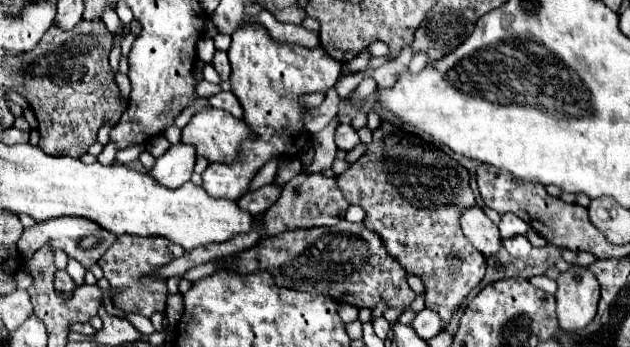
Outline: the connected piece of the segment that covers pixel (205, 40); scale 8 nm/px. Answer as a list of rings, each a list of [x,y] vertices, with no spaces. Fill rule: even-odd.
[[[201,37],[201,39],[199,39],[199,43],[197,43],[197,57],[199,57],[199,61],[211,63],[215,51],[217,51],[217,49],[215,49],[211,37]]]

